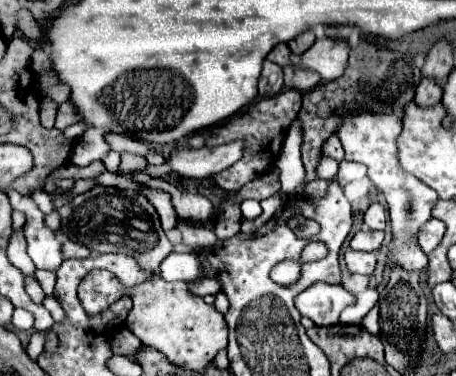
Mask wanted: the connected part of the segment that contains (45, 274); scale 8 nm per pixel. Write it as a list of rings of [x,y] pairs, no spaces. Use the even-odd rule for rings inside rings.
[[[36,269],[36,279],[40,281],[44,293],[46,293],[46,295],[52,295],[54,283],[56,283],[56,273],[54,273],[54,271],[42,271],[42,269]]]

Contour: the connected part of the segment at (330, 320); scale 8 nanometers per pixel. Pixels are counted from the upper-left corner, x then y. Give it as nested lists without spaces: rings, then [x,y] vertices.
[[[322,281],[310,285],[294,299],[300,315],[310,317],[318,327],[336,325],[340,311],[350,303],[354,303],[354,297],[342,285],[330,285]]]

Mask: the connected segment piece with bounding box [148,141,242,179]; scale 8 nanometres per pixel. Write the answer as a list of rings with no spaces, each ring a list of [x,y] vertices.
[[[232,141],[218,147],[202,149],[178,149],[160,167],[148,167],[148,175],[164,177],[178,175],[186,179],[206,179],[218,171],[224,171],[242,157],[242,143]]]

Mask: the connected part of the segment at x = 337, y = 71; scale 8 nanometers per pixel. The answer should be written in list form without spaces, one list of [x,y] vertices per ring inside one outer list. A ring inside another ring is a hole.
[[[322,37],[316,39],[306,53],[302,53],[300,65],[320,73],[320,77],[326,81],[334,81],[344,73],[348,65],[348,51],[350,45],[346,39]]]

